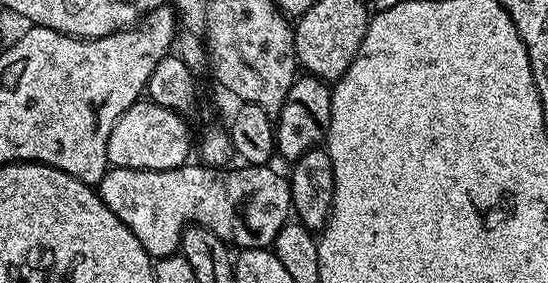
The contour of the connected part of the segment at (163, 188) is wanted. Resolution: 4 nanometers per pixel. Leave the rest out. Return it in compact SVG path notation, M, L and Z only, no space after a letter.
M187 163L172 169L109 168L98 186L102 202L140 239L144 251L152 259L172 257L179 252L182 232L187 225L202 225L235 250L273 246L276 235L287 225L292 213L289 178L280 175L273 166L238 165L225 169Z

